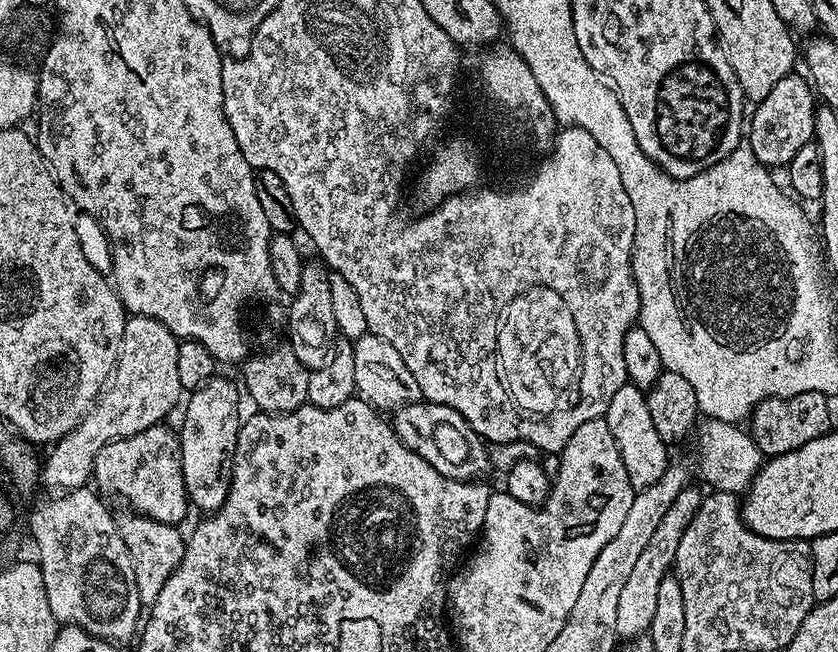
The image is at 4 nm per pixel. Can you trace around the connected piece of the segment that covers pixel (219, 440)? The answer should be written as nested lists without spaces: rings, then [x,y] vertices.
[[[213,378],[208,381],[207,384],[202,385],[202,387],[195,389],[191,393],[192,396],[183,405],[184,408],[184,421],[181,422],[180,428],[178,427],[178,435],[180,437],[180,469],[184,475],[184,481],[186,482],[186,490],[188,491],[188,499],[190,501],[191,507],[193,509],[201,508],[201,513],[211,514],[217,512],[222,506],[222,502],[226,502],[226,494],[230,490],[230,482],[232,481],[232,459],[234,458],[234,450],[236,449],[236,443],[238,442],[238,434],[240,433],[240,425],[242,423],[242,415],[240,416],[240,396],[241,393],[238,391],[236,393],[236,388],[228,380],[220,380],[221,378]]]

